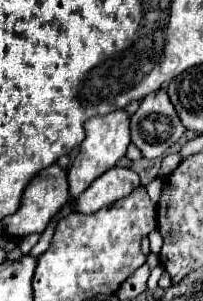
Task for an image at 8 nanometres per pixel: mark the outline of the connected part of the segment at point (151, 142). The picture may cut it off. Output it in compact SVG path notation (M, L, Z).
M158 89L142 99L138 111L130 117L132 143L146 159L156 159L174 145L186 131L180 123L166 89Z

